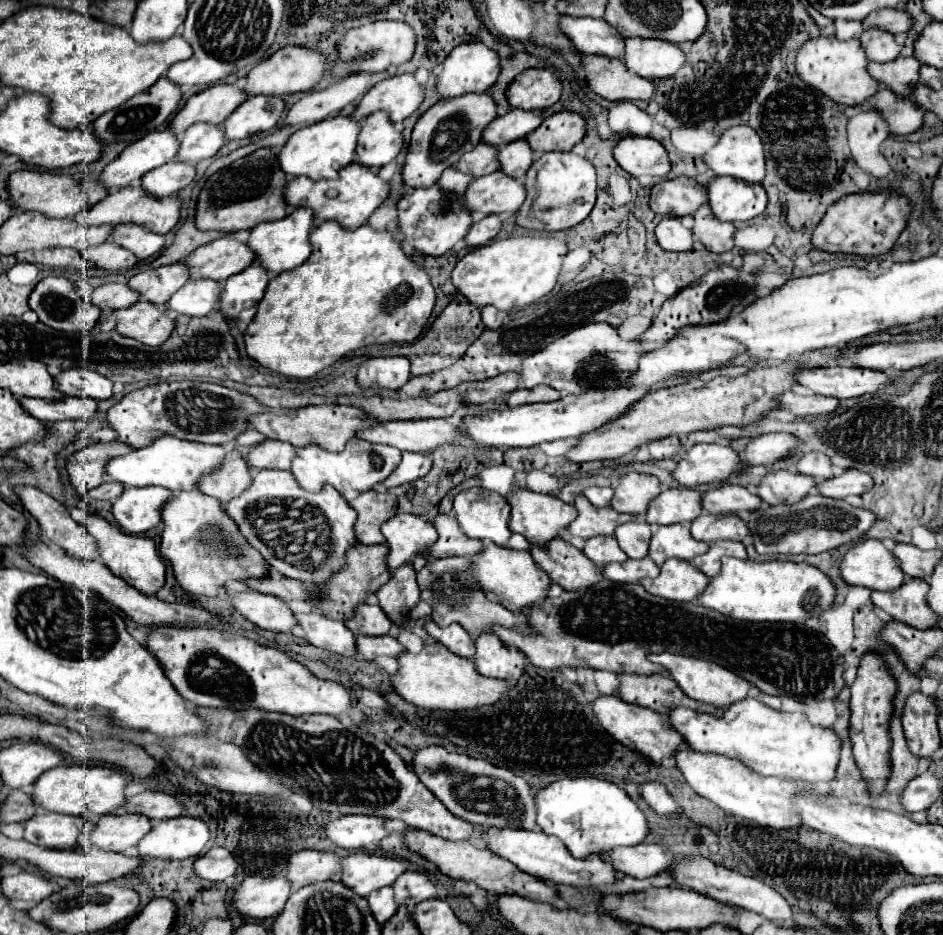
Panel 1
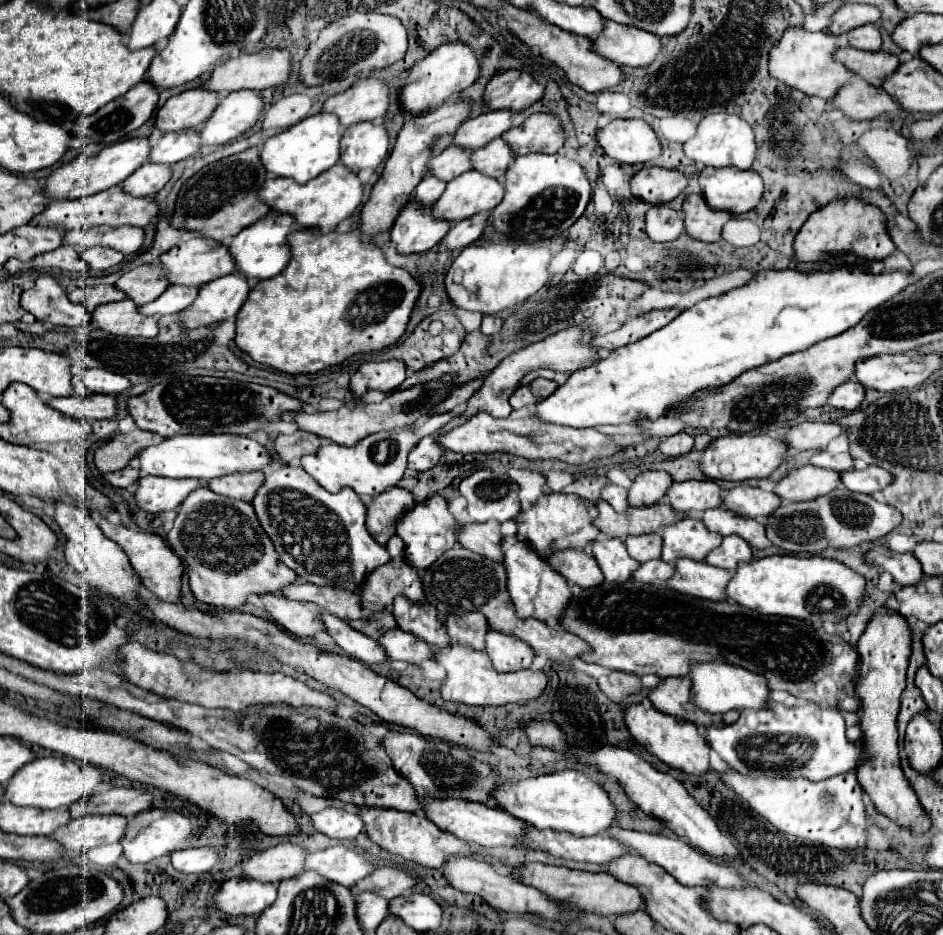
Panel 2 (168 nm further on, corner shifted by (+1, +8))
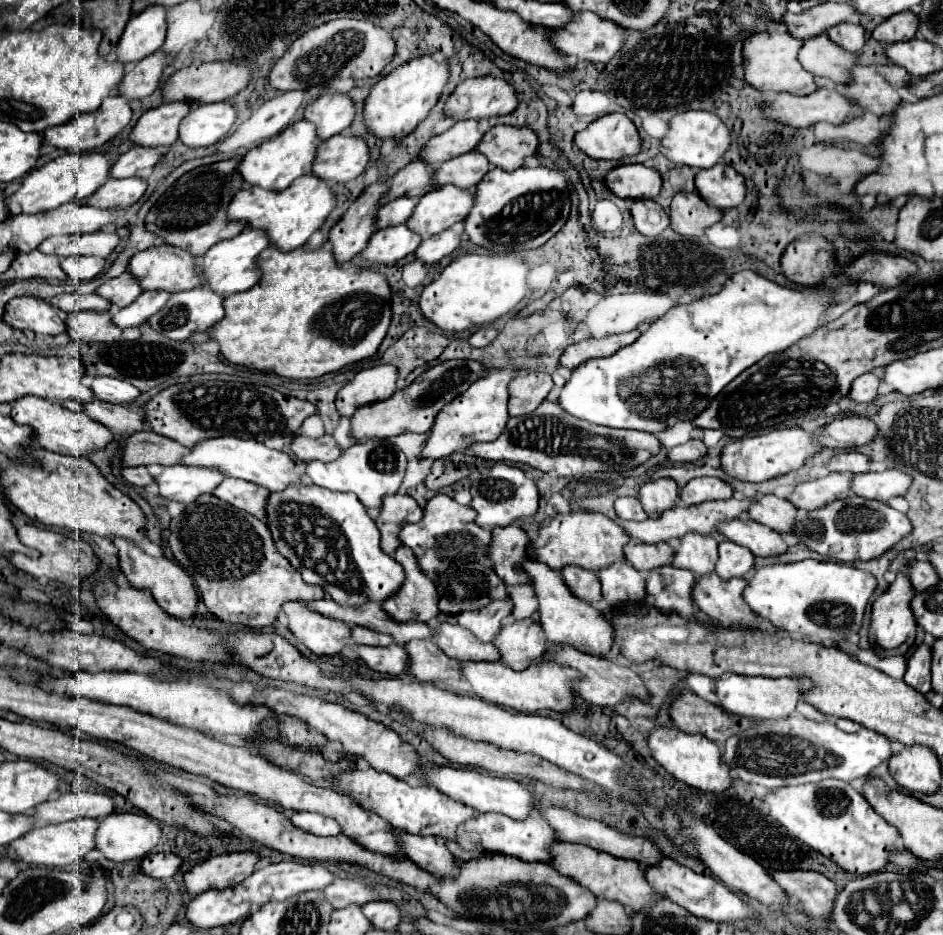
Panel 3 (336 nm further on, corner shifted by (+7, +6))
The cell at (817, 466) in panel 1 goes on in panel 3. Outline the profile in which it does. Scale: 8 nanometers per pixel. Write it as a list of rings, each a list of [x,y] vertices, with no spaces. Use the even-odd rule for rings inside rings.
[[[839,452],[829,460],[827,470],[829,472],[851,472],[851,474],[869,472],[869,460],[867,456],[859,452]]]

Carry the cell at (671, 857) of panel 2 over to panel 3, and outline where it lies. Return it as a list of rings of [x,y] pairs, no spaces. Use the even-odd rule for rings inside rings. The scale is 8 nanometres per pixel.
[[[545,806],[541,810],[543,818],[553,826],[553,830],[557,832],[559,840],[563,842],[577,842],[577,844],[585,844],[585,846],[591,846],[595,850],[601,850],[601,852],[607,852],[611,856],[621,856],[621,858],[629,858],[629,860],[637,860],[639,864],[659,864],[665,854],[647,838],[639,838],[639,836],[629,836],[629,834],[621,834],[619,830],[607,826],[605,822],[597,822],[597,820],[591,820],[591,818],[583,818],[583,816],[577,816],[575,812],[569,812],[565,808],[555,808],[555,806]]]

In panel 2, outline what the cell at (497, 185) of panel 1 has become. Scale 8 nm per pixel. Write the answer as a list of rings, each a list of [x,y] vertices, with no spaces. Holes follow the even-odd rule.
[[[475,170],[461,174],[447,182],[445,192],[433,202],[433,218],[447,220],[451,224],[469,216],[493,210],[503,198],[503,184],[495,178],[487,178]]]

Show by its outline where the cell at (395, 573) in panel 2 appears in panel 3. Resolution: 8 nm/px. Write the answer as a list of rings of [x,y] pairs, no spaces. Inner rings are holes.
[[[403,544],[397,548],[393,558],[403,566],[405,584],[389,598],[383,600],[383,608],[395,620],[421,620],[429,622],[439,616],[435,584],[421,572],[417,560]]]

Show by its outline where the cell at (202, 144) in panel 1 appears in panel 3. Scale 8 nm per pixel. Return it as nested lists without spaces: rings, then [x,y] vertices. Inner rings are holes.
[[[133,146],[129,152],[121,154],[117,164],[111,168],[113,178],[129,178],[135,176],[143,168],[155,168],[155,164],[163,158],[163,148],[145,148]]]

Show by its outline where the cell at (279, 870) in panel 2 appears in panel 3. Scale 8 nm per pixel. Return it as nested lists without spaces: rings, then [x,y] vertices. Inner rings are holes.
[[[233,852],[213,856],[197,864],[191,872],[185,874],[185,884],[191,894],[201,894],[209,888],[233,888],[241,884],[255,866],[261,862],[261,856],[255,852]]]

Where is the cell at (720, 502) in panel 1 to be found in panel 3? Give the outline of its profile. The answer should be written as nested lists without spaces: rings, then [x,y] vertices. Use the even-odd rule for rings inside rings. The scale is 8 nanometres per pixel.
[[[765,494],[753,498],[753,504],[749,506],[747,514],[751,520],[761,522],[763,526],[787,534],[789,530],[793,530],[797,508],[789,500],[777,498],[775,494]]]

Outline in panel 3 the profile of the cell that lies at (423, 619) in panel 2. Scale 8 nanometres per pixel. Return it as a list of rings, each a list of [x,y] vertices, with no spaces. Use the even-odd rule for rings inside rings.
[[[431,620],[427,622],[433,632],[435,632],[435,644],[449,656],[457,658],[461,662],[497,662],[499,660],[499,650],[489,642],[479,642],[475,636],[471,636],[469,630],[449,624],[449,622],[439,622]]]

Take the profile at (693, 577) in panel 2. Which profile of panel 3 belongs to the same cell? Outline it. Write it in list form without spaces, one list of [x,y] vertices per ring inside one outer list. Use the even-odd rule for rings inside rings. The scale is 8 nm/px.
[[[715,572],[697,576],[693,586],[693,602],[697,608],[723,626],[757,626],[757,616],[743,602],[741,592],[747,586],[743,578],[721,580]]]

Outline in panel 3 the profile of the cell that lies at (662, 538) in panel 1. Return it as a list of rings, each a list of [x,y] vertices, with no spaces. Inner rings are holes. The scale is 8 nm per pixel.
[[[687,532],[679,540],[671,566],[685,568],[703,576],[715,570],[715,562],[717,562],[717,540],[711,534]]]

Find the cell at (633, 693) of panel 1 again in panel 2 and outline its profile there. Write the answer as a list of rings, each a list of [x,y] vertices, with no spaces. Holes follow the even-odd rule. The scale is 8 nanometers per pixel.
[[[685,676],[685,678],[669,678],[669,680],[665,678],[661,686],[653,688],[649,692],[649,700],[663,714],[679,716],[683,720],[689,720],[689,722],[697,724],[699,728],[713,726],[713,716],[707,714],[707,712],[697,710],[695,706],[691,706],[689,696],[691,696],[691,680],[689,680],[689,676]]]

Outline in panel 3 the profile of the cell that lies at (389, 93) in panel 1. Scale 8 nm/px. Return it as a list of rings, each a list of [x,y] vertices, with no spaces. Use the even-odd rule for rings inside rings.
[[[325,94],[313,100],[305,110],[305,120],[317,124],[317,134],[321,140],[327,140],[355,120],[355,102],[349,94]]]

